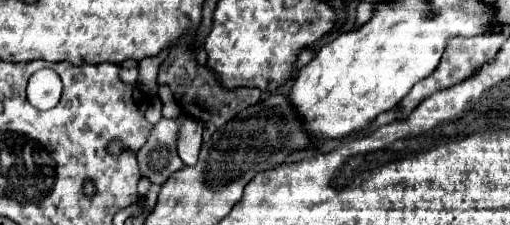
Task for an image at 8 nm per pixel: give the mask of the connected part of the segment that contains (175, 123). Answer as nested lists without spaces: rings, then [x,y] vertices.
[[[181,114],[175,120],[159,120],[157,126],[153,126],[145,146],[137,152],[139,170],[141,176],[151,180],[151,184],[163,184],[173,172],[181,170],[185,164],[177,156],[177,132],[179,124],[185,120],[185,114]]]

